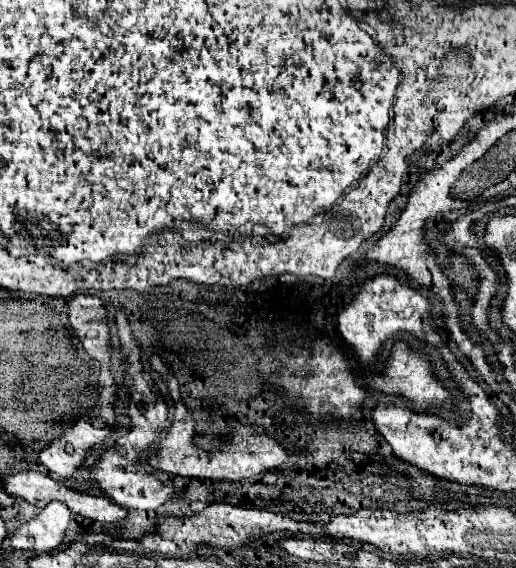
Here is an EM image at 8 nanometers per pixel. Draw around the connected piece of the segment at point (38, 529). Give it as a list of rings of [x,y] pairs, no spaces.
[[[52,501],[38,515],[20,523],[10,537],[14,549],[28,549],[28,551],[52,551],[64,541],[64,531],[68,529],[70,509],[60,503]]]

